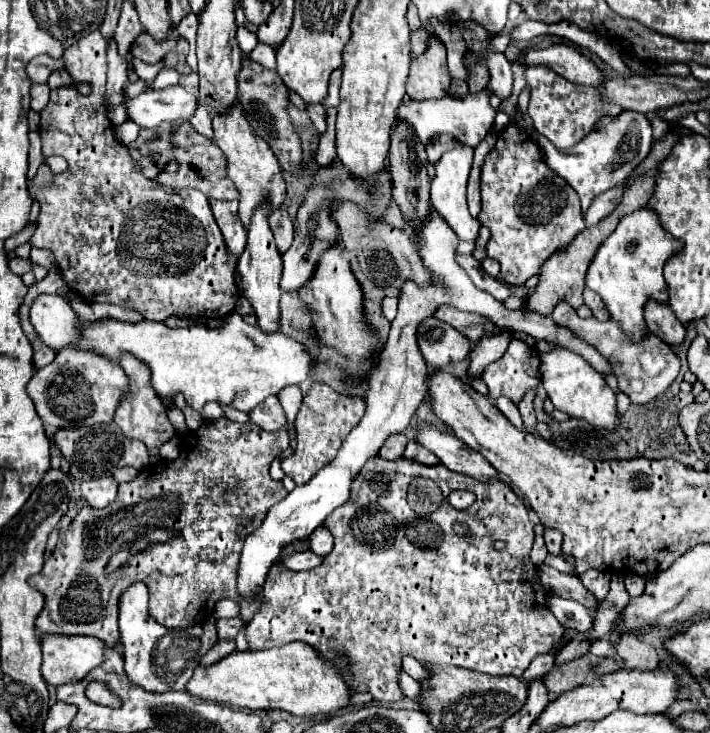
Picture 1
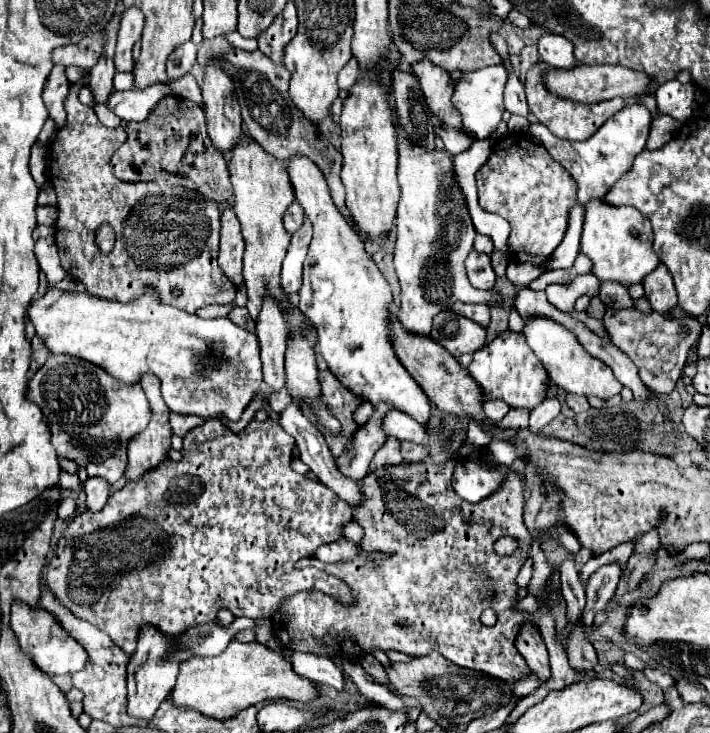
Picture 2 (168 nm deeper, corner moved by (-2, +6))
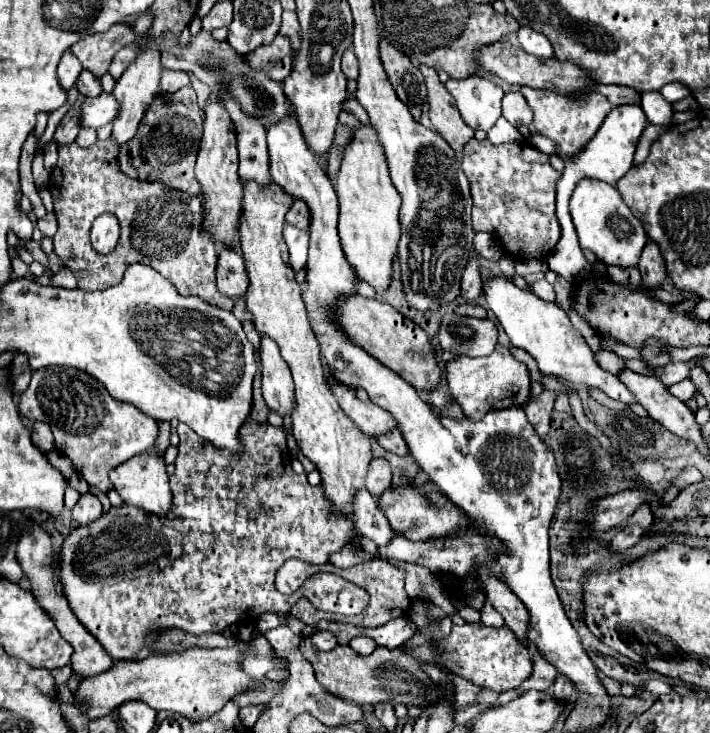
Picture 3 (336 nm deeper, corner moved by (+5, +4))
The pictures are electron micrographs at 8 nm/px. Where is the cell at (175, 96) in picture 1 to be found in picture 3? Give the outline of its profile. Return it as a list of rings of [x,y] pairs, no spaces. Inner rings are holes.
[[[102,92],[98,98],[84,98],[84,108],[80,112],[80,128],[94,128],[112,122],[118,114],[118,102],[112,94]]]

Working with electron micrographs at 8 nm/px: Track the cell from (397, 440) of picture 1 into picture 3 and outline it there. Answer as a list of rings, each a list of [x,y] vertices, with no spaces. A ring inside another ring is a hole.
[[[374,458],[370,462],[370,470],[366,476],[366,490],[374,496],[374,500],[378,500],[378,496],[384,490],[390,490],[392,486],[392,472],[390,472],[390,464],[386,458]]]

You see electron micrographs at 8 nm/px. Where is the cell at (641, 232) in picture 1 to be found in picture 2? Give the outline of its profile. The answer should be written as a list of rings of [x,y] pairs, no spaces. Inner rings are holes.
[[[593,200],[587,204],[583,236],[581,236],[581,252],[593,262],[593,274],[601,282],[619,282],[625,288],[633,284],[641,284],[641,280],[659,266],[659,258],[651,248],[653,230],[651,222],[639,214],[637,208],[631,206],[609,206],[601,200]]]

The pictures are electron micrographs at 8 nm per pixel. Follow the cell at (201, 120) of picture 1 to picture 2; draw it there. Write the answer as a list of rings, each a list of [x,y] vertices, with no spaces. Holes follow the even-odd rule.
[[[185,74],[185,76],[179,78],[179,80],[173,80],[173,82],[171,82],[171,90],[173,90],[173,94],[179,96],[179,98],[191,100],[191,102],[195,102],[195,104],[201,104],[201,102],[203,102],[203,100],[201,100],[201,88],[199,88],[199,84],[195,82],[195,78],[193,78],[191,74]]]

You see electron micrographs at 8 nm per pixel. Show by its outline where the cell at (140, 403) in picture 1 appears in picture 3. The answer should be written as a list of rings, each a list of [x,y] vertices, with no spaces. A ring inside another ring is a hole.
[[[158,422],[158,426],[160,426],[160,436],[156,440],[156,446],[144,456],[130,458],[128,462],[116,466],[116,470],[112,470],[112,474],[110,474],[110,480],[124,502],[138,506],[140,510],[144,510],[148,514],[156,514],[156,516],[164,518],[172,506],[172,492],[168,486],[168,474],[166,474],[163,456],[163,452],[170,446],[171,425],[170,422]]]

